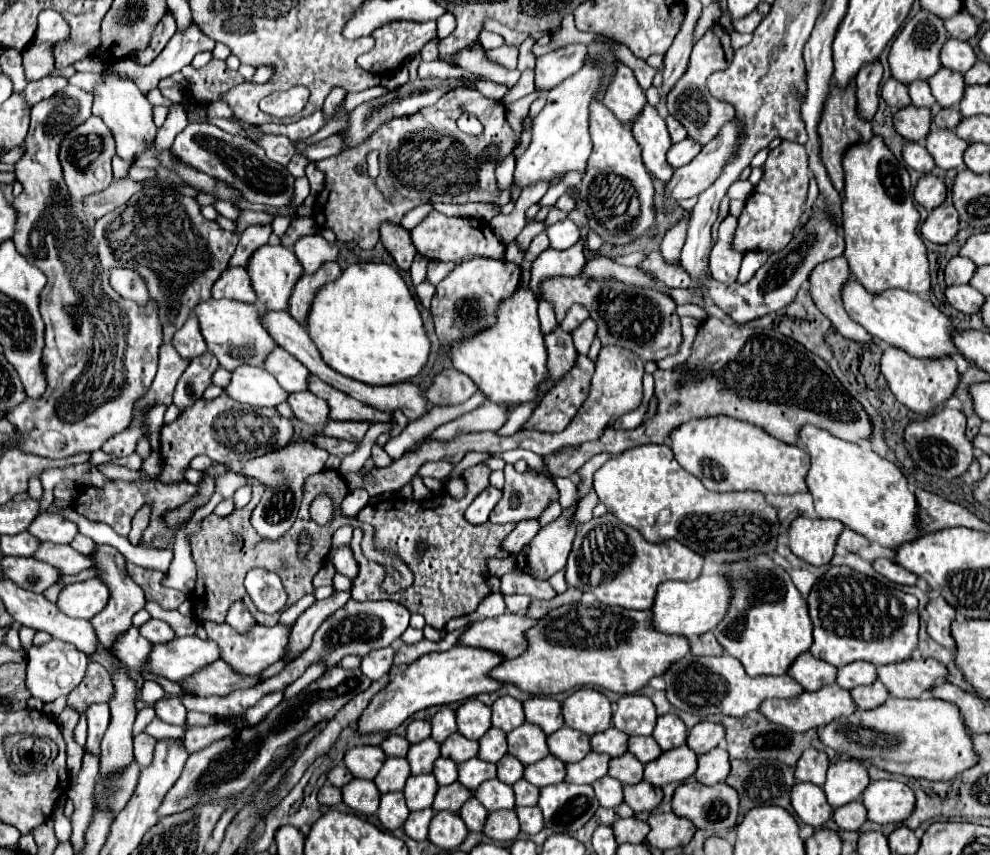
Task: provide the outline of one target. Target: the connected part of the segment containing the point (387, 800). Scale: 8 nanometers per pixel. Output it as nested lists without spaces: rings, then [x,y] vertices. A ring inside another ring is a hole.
[[[388,792],[382,796],[380,808],[378,808],[378,818],[386,830],[396,830],[396,828],[404,826],[408,814],[410,814],[410,810],[404,802],[402,792]]]

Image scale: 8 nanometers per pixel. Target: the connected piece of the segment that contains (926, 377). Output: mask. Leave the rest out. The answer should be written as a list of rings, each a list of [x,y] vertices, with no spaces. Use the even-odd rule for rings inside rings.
[[[886,346],[880,360],[880,368],[898,402],[908,406],[912,412],[924,416],[930,414],[934,404],[940,404],[948,396],[952,396],[958,384],[958,370],[954,358],[942,358],[940,362],[924,362],[922,358],[912,358],[910,354],[904,354],[904,350],[896,350],[896,346]]]

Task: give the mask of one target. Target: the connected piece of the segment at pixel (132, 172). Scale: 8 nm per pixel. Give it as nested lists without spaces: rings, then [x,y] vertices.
[[[132,166],[129,170],[129,173],[125,179],[132,180],[146,180],[155,177],[157,174],[157,170],[153,168],[142,168]]]

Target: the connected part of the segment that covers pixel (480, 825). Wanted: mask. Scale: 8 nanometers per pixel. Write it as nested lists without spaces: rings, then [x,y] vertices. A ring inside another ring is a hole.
[[[470,798],[460,808],[460,816],[462,816],[462,820],[464,820],[464,824],[468,826],[470,832],[482,832],[484,830],[484,822],[488,818],[488,810],[476,798]]]

